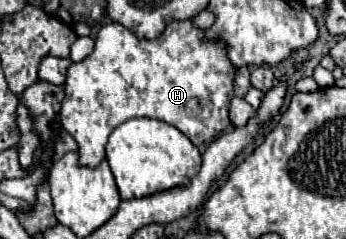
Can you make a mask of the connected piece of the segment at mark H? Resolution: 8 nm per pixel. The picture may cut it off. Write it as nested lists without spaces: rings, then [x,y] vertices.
[[[174,20],[166,26],[166,30],[154,38],[144,40],[130,32],[126,26],[118,22],[104,24],[96,36],[94,52],[88,54],[82,62],[74,62],[68,66],[66,82],[64,82],[64,100],[60,110],[62,128],[76,140],[78,144],[78,164],[82,166],[98,166],[104,160],[104,146],[110,132],[130,120],[130,118],[156,118],[168,122],[170,126],[178,128],[182,134],[194,142],[194,146],[202,146],[214,140],[222,130],[230,126],[228,120],[228,104],[234,96],[232,80],[236,68],[232,66],[226,54],[226,42],[214,40],[206,42],[204,30],[196,28],[192,20]]]

